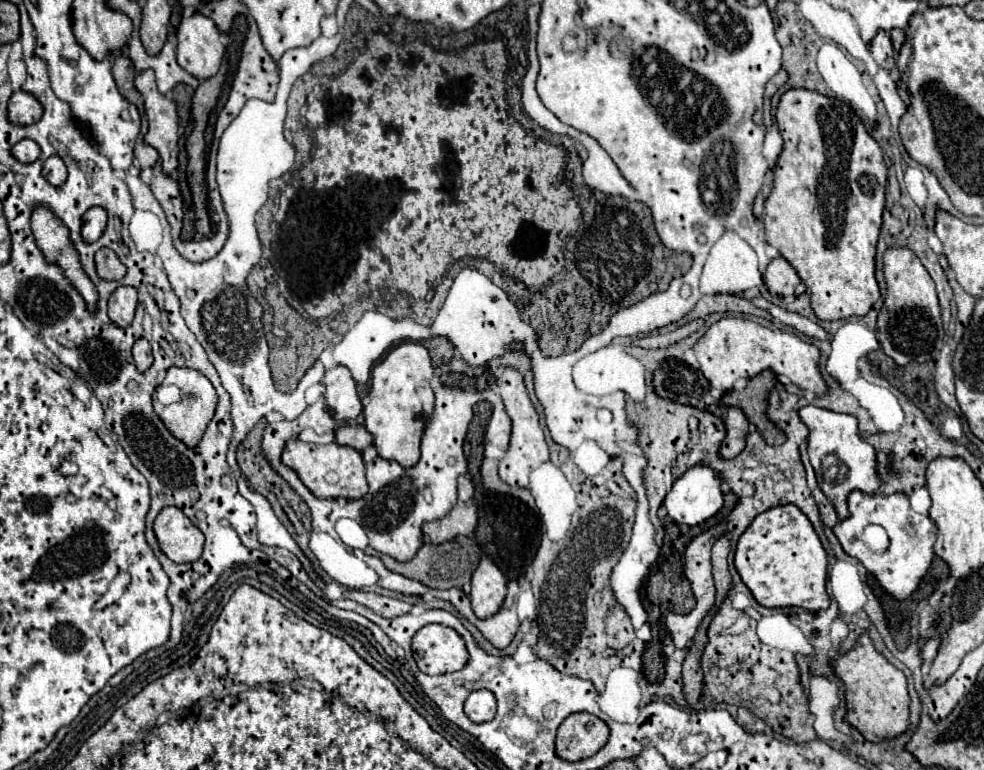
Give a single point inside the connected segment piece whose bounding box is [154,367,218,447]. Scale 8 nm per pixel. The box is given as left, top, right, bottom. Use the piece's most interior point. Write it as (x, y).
(187, 420)

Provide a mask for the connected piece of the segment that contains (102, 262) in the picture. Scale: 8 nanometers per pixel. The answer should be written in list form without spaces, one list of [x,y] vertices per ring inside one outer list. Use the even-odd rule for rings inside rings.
[[[100,249],[96,253],[96,273],[104,281],[120,281],[126,275],[126,267],[120,263],[114,251]]]

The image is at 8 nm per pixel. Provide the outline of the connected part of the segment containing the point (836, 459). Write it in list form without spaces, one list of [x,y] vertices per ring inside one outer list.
[[[806,405],[798,411],[802,423],[808,427],[808,455],[810,463],[814,467],[816,479],[832,507],[836,509],[840,519],[848,517],[848,507],[846,507],[846,497],[850,491],[862,491],[868,495],[874,495],[880,487],[878,477],[876,477],[876,453],[874,447],[868,445],[860,433],[858,433],[858,421],[854,415],[844,415],[844,413],[834,413],[824,407],[816,405]]]

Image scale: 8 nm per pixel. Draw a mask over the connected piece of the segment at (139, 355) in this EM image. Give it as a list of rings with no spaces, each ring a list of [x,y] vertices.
[[[138,339],[136,345],[134,345],[134,349],[132,349],[132,353],[134,353],[136,369],[138,369],[138,371],[148,371],[150,365],[152,365],[152,361],[154,361],[154,359],[152,359],[150,343],[148,343],[146,339]]]

